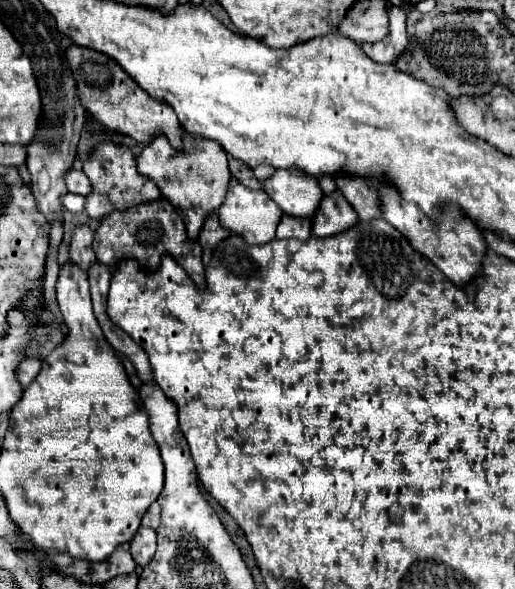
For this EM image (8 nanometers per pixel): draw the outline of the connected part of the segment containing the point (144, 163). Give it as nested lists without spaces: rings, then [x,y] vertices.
[[[189,133],[183,135],[183,151],[175,151],[167,137],[159,135],[147,145],[141,155],[137,157],[137,171],[155,181],[161,195],[179,209],[183,223],[187,227],[187,235],[191,241],[199,237],[199,231],[211,211],[221,207],[229,189],[229,169],[227,169],[227,155],[219,143],[209,139],[193,137]]]

